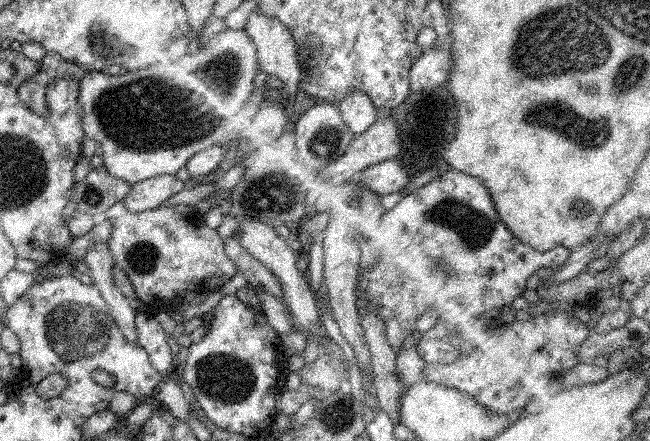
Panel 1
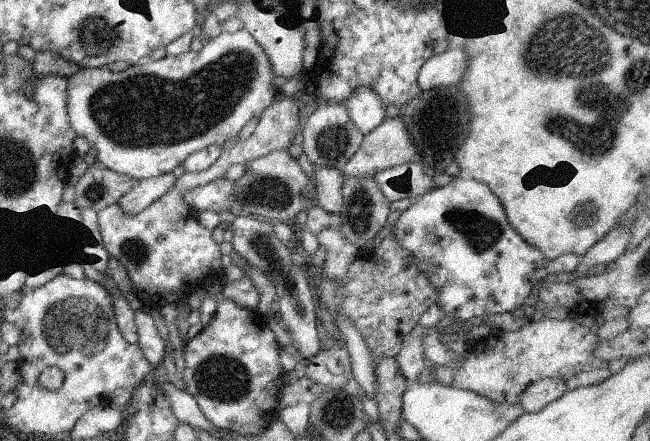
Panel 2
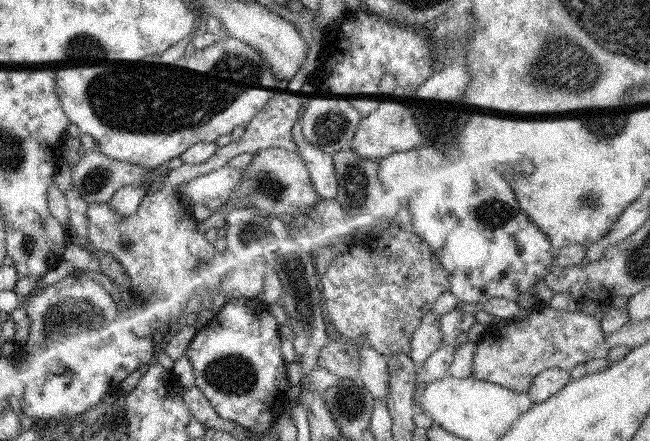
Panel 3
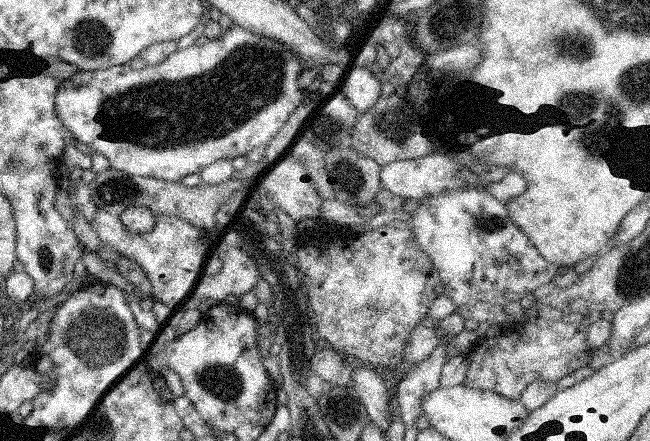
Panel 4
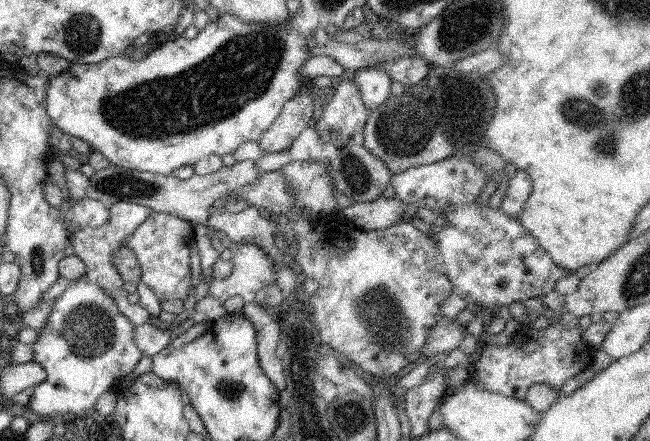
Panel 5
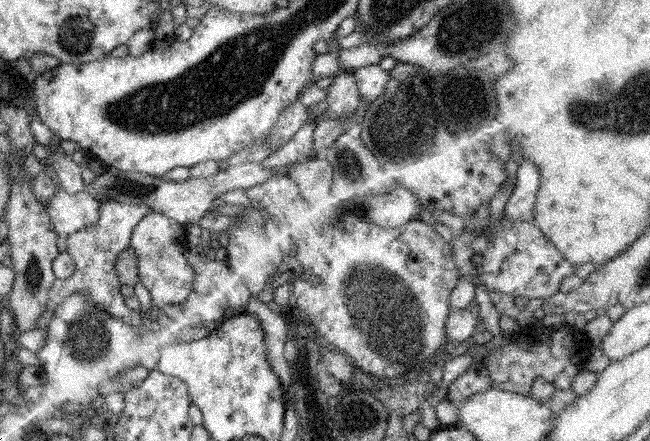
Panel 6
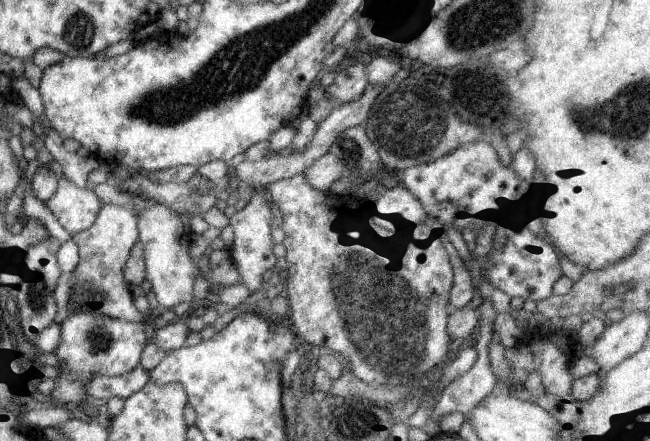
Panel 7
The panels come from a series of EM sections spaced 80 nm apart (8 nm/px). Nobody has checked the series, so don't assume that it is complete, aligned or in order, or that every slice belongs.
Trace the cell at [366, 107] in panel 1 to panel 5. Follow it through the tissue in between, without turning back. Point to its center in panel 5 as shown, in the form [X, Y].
[374, 85]

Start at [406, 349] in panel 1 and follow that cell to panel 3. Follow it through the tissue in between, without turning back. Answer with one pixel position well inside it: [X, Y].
[426, 338]

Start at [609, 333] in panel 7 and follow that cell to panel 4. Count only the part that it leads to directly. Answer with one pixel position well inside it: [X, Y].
[627, 322]

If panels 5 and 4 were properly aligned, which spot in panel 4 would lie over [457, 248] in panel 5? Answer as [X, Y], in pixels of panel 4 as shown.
[452, 244]

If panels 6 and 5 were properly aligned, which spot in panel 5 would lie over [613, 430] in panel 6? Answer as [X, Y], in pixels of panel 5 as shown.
[608, 433]

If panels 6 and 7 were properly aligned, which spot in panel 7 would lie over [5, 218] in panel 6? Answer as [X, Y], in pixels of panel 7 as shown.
[10, 215]

